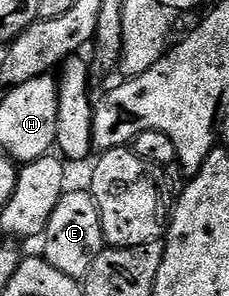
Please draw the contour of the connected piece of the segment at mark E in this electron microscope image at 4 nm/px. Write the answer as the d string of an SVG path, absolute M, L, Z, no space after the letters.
M81 189L67 191L59 199L59 207L51 211L51 219L47 223L40 242L40 252L47 263L55 267L55 271L63 271L63 275L84 279L91 271L91 263L106 248L103 235L103 223L99 219L99 207L95 203L92 192Z

